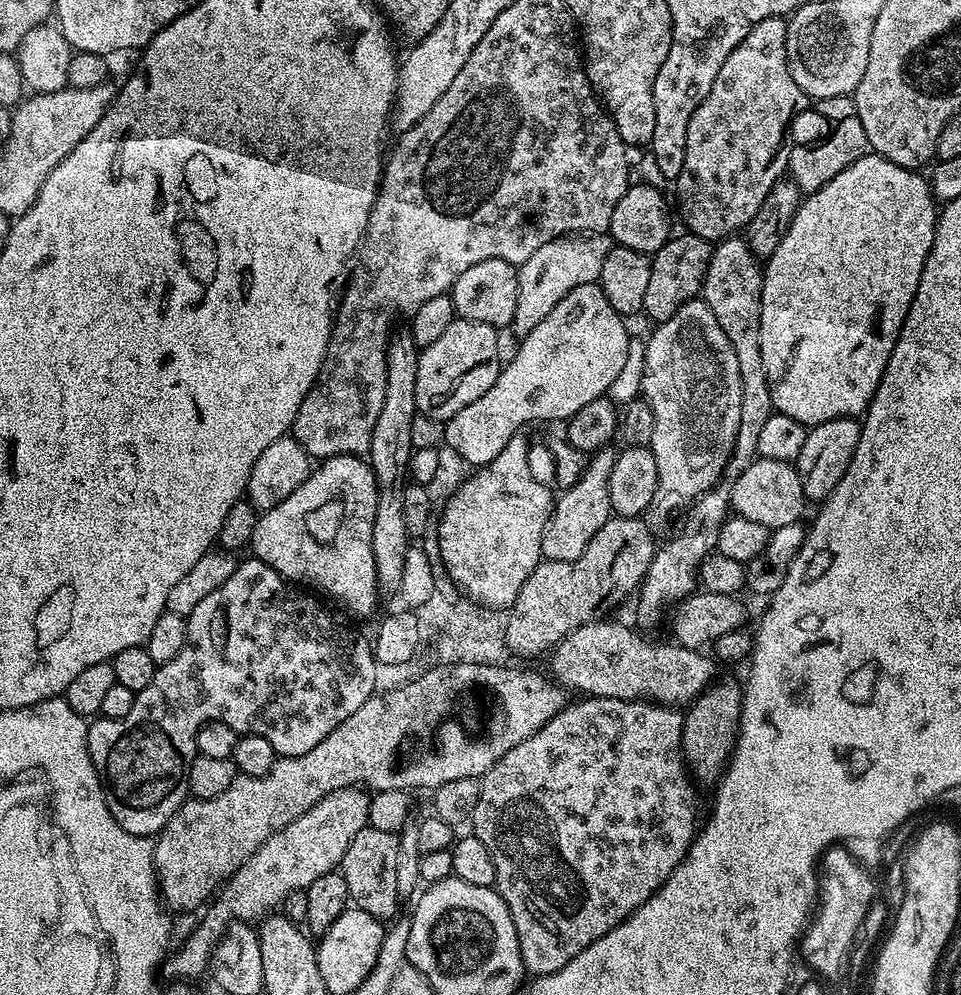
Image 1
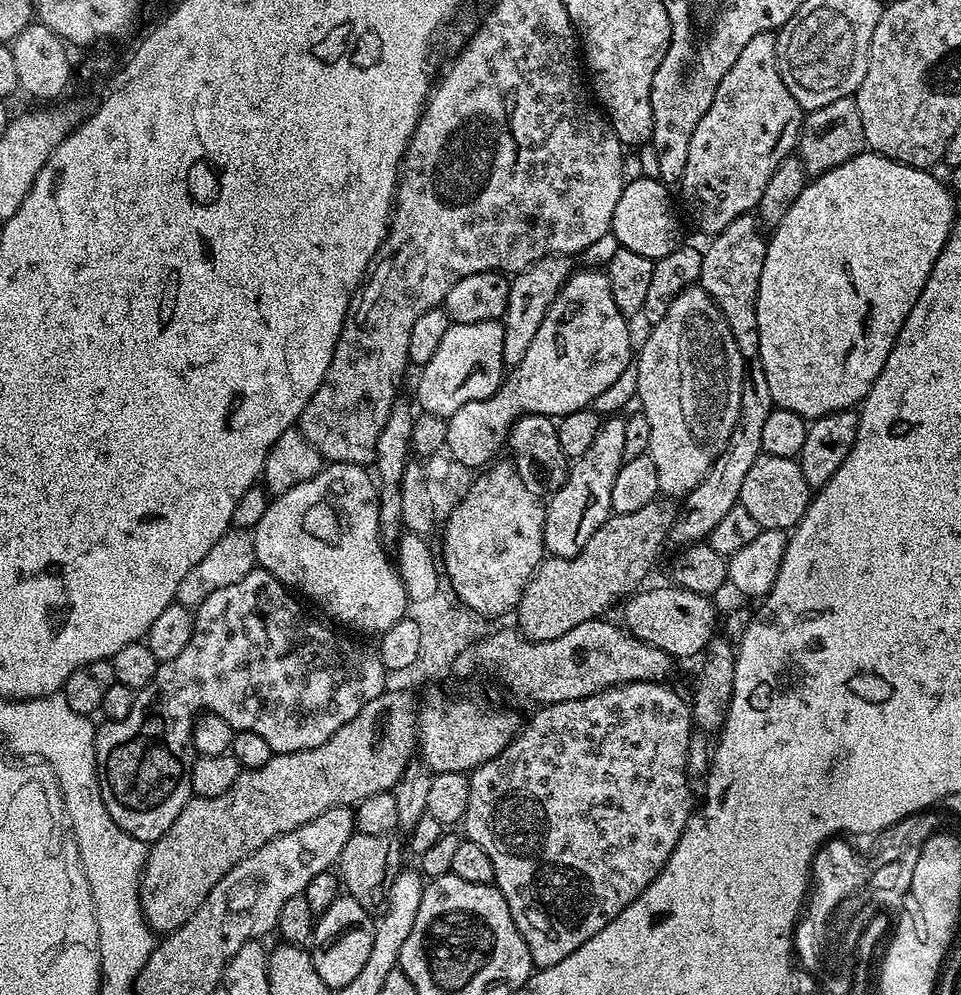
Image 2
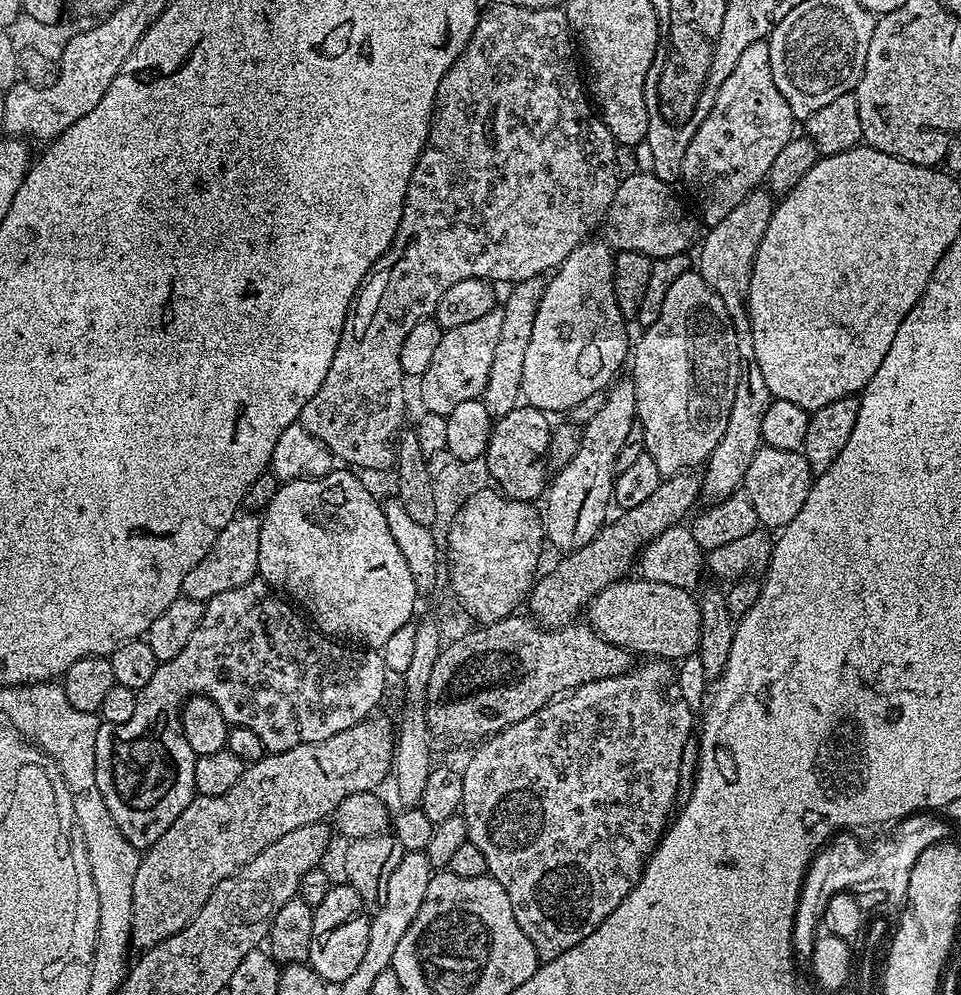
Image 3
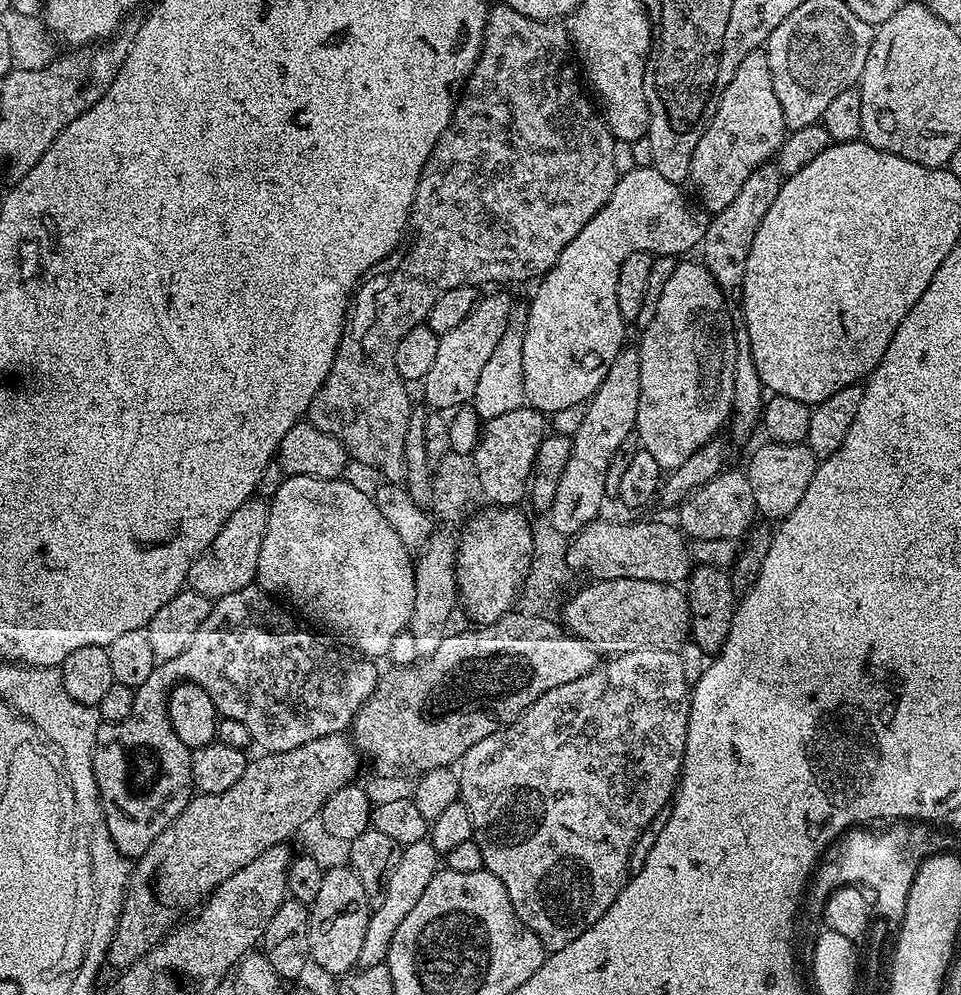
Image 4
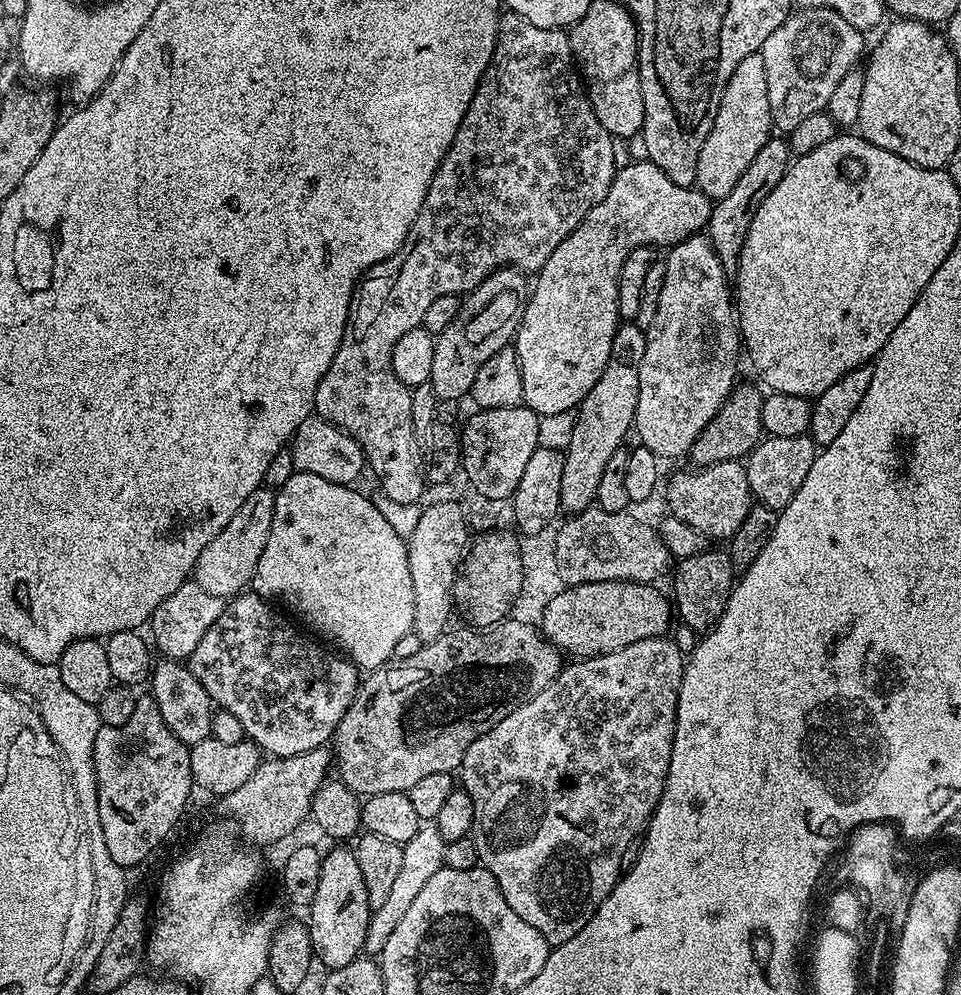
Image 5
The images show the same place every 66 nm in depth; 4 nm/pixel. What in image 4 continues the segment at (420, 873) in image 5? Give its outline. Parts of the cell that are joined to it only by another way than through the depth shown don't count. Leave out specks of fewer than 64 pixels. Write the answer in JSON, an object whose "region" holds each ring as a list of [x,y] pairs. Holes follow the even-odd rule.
{"region":[[[425,838],[401,847],[398,866],[394,866],[394,874],[390,874],[390,882],[386,886],[386,898],[382,898],[382,906],[371,909],[368,917],[362,950],[358,954],[358,965],[361,969],[378,966],[387,961],[390,942],[394,942],[398,926],[402,926],[406,914],[414,910],[414,905],[417,904],[418,898],[422,898],[426,886],[430,886],[430,878],[434,878],[434,874],[441,871],[441,868],[441,853],[434,850],[431,839]]]}

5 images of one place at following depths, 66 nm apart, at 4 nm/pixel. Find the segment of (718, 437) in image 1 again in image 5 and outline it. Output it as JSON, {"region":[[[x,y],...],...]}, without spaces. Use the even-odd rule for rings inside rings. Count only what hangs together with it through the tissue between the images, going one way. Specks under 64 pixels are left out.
{"region":[[[707,235],[687,236],[680,244],[671,245],[668,254],[669,256],[663,261],[666,266],[666,278],[662,282],[662,294],[658,298],[658,314],[654,314],[654,322],[646,330],[646,354],[642,354],[639,363],[640,389],[638,390],[638,406],[636,407],[636,423],[634,425],[635,435],[640,435],[639,443],[652,451],[657,458],[680,456],[683,452],[684,455],[691,453],[698,434],[702,434],[702,430],[706,430],[706,426],[712,421],[714,414],[718,414],[718,410],[724,404],[724,399],[729,396],[737,383],[736,351],[739,353],[742,348],[742,337],[734,311],[734,292],[730,287],[730,276],[720,264],[718,254],[712,243],[708,241]]]}

